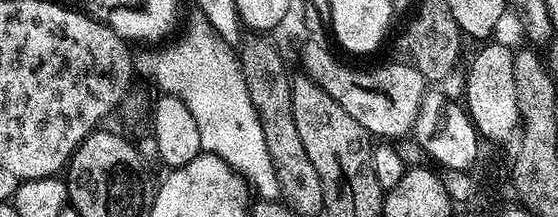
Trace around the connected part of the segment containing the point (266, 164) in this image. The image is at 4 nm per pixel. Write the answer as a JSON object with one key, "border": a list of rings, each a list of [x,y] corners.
{"border":[[[204,26],[200,30],[190,31],[174,46],[167,46],[160,48],[165,50],[160,50],[157,54],[137,53],[134,58],[135,65],[145,66],[152,73],[153,80],[161,86],[159,89],[163,93],[178,96],[186,104],[186,108],[190,108],[190,114],[198,123],[198,140],[203,153],[226,160],[226,164],[230,164],[230,168],[235,170],[255,193],[256,190],[260,193],[257,195],[261,199],[279,199],[281,191],[278,172],[272,163],[270,150],[266,146],[266,136],[263,134],[259,114],[251,102],[237,51],[226,44],[225,40],[220,39],[214,31]]]}

